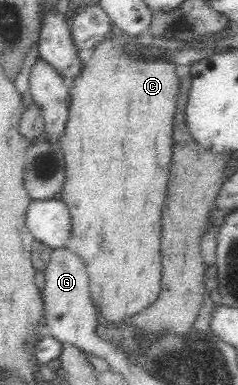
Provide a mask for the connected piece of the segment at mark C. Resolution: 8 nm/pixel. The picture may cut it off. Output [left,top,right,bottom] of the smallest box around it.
[57,34,183,321]

